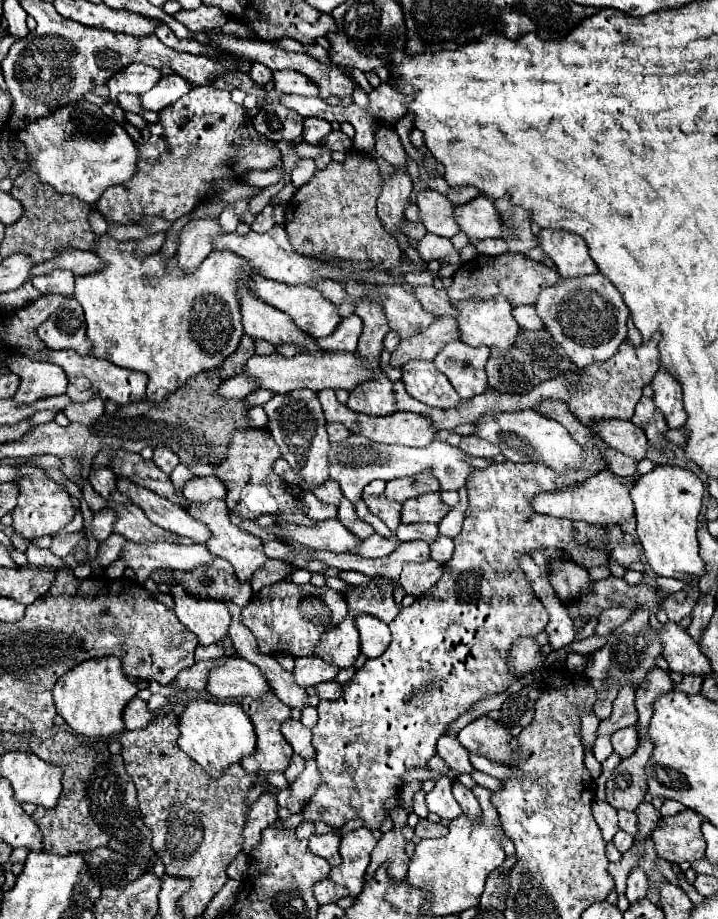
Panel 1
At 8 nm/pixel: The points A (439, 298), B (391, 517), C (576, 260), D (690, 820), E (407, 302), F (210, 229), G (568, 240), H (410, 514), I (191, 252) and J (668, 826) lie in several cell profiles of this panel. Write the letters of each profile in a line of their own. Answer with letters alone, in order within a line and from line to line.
A
B
C G
D J
E
F I
H

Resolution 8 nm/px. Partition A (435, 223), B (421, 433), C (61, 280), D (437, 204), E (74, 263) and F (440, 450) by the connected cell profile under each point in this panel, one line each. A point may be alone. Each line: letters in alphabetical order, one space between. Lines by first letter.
A D
B
C
E
F

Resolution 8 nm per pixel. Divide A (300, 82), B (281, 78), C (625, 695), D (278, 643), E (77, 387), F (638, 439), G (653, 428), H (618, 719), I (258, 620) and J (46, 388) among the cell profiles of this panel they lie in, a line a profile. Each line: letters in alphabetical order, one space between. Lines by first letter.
A B
C H
D I
E
F
G
J

